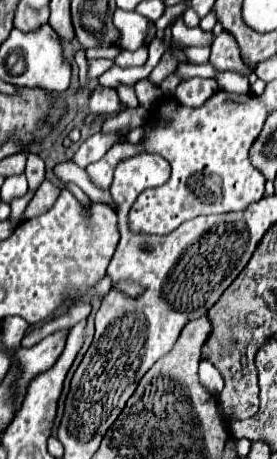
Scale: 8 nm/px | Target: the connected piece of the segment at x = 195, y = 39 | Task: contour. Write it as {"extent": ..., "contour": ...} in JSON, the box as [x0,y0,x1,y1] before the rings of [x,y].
{"extent":[172,17,212,45],"contour":[[[180,17],[172,25],[172,37],[184,45],[210,45],[212,43],[212,33],[204,33],[200,27],[186,27],[184,19]]]}

